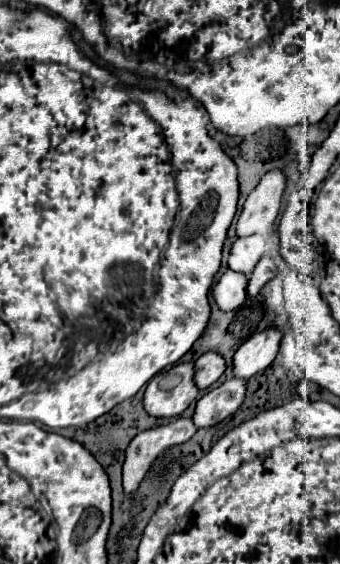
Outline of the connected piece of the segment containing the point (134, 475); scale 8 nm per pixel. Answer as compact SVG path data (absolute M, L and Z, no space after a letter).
M174 418L164 426L140 432L126 450L124 462L124 492L134 494L146 474L152 470L152 464L172 446L184 444L196 432L196 426L188 418Z

